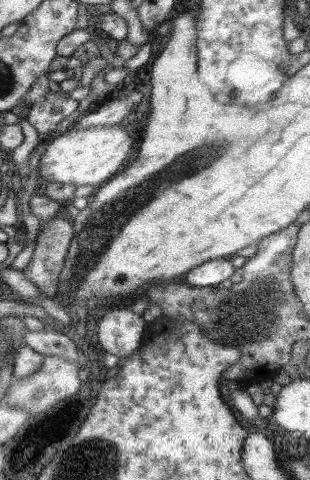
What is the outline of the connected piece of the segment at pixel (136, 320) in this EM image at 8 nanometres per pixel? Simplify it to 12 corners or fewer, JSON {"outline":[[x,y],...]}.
{"outline":[[127,308],[91,319],[104,351],[126,358],[147,323]]}

